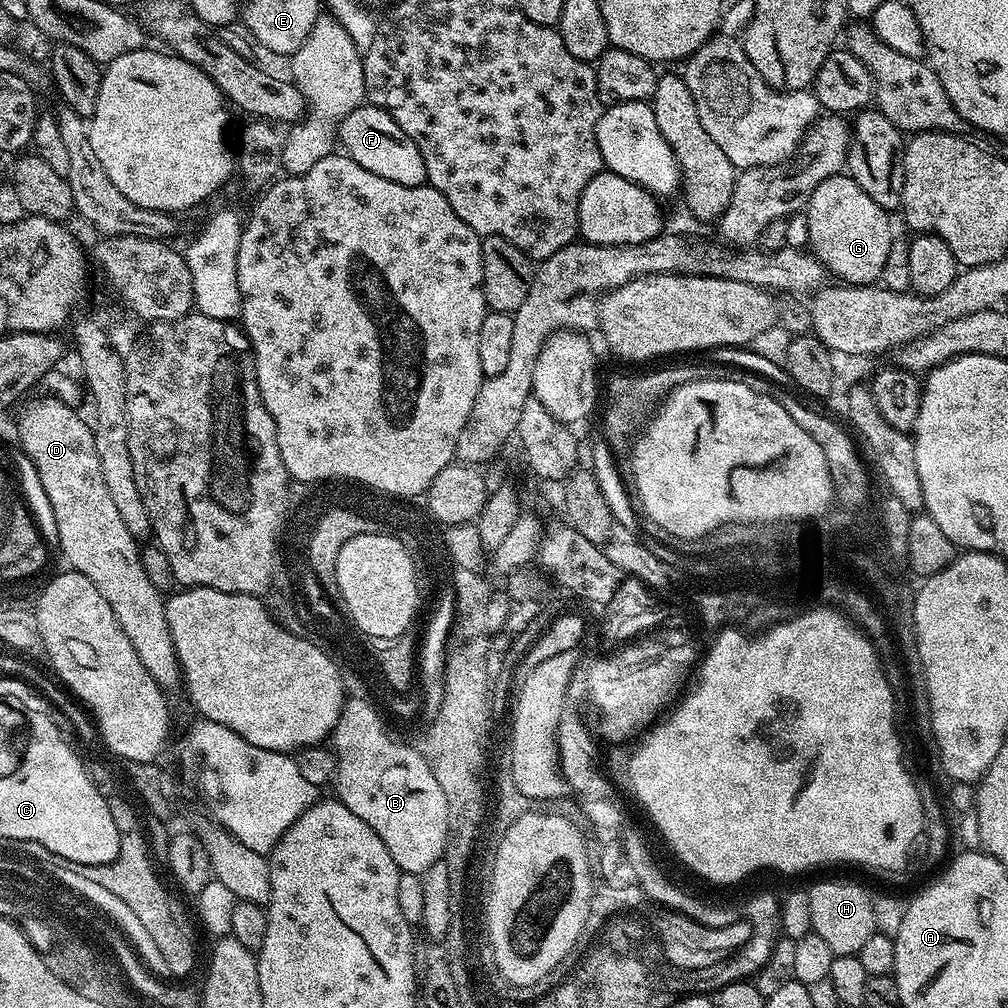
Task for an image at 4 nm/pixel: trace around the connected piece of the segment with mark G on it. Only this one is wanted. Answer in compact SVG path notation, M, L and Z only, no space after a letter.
M837 174L818 182L814 194L810 194L806 209L808 225L810 226L810 238L808 248L816 259L823 262L837 281L843 282L848 286L872 286L877 283L884 275L886 258L890 254L890 246L894 239L892 233L892 220L889 209L878 206L858 182L854 182L852 177L847 174Z

